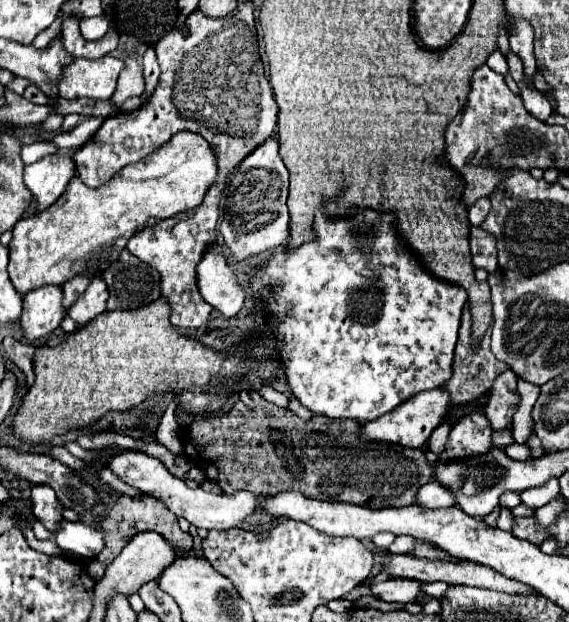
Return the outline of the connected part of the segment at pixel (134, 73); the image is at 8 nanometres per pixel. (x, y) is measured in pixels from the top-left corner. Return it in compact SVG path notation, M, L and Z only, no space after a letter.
M130 55L130 57L124 57L124 63L126 63L126 69L122 71L120 79L118 79L118 87L114 91L114 97L110 99L114 103L114 111L120 113L122 111L122 103L128 99L128 97L134 97L134 95L142 95L144 91L144 79L142 79L142 67L138 65L138 61Z

